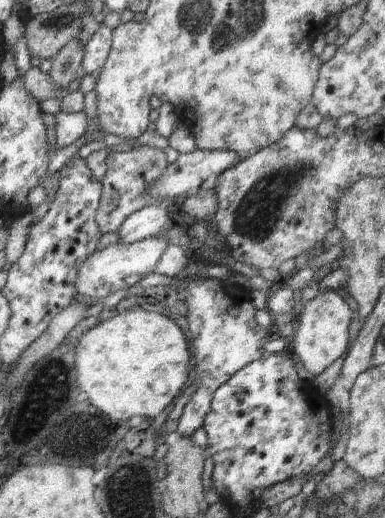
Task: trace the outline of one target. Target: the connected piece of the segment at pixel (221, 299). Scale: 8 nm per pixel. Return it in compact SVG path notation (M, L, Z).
M190 254L190 264L181 275L188 282L185 304L188 306L186 319L193 334L194 358L197 362L194 372L196 377L202 378L179 418L176 431L182 437L192 437L198 428L203 428L216 389L228 382L241 368L266 353L266 337L270 333L270 329L258 325L254 319L257 310L251 303L250 291L231 285L227 280L219 281L207 277L207 264L196 261Z

